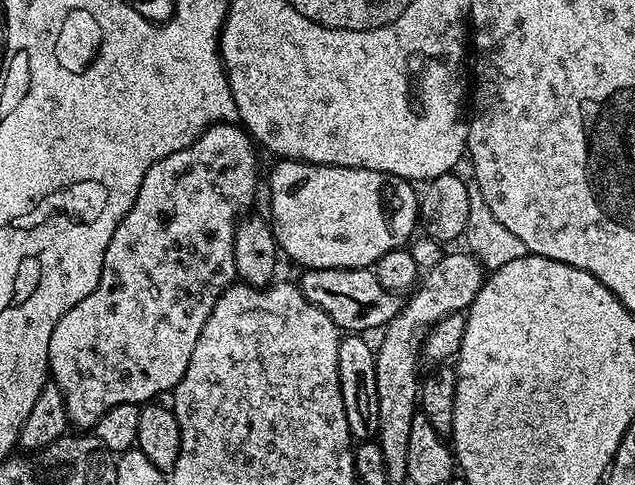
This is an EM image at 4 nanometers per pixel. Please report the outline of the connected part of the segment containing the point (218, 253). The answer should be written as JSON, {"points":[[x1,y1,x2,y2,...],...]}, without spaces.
{"points":[[219,123,215,127,209,127,188,147,170,153,170,157,155,163,146,173,146,177,142,181,142,189,138,189,138,197,134,201,130,213,126,213,126,217,120,222,118,229,114,229,114,237,106,249,100,284,94,289,94,293,90,293,90,297,78,301,78,305,74,305,74,309,70,309,63,315,58,321,58,325,54,325,54,333,50,333,50,349,48,350,50,375,60,392,64,394,64,407,68,411,68,418,73,428,95,428,98,420,107,411,114,409,114,405,123,403,143,405,155,400,159,396,156,395,159,391,171,392,180,384,180,379,186,373,186,365,190,365,194,345,198,345,202,325,206,325,206,321,225,287,231,287,237,278,236,258,234,257,234,241,238,222,236,210,239,209,243,199,251,197,252,190,256,187,256,155,252,152,252,147,254,148,253,140,241,126]]}

